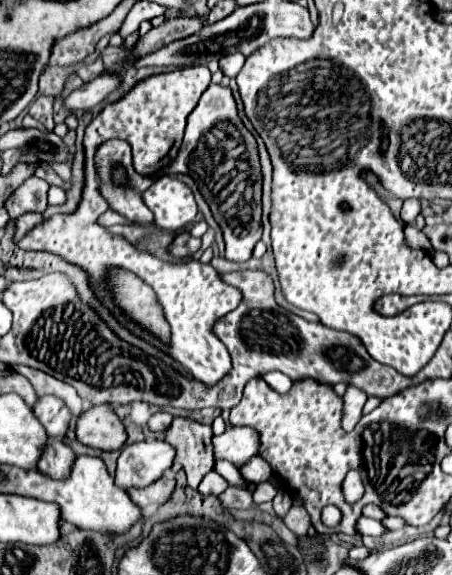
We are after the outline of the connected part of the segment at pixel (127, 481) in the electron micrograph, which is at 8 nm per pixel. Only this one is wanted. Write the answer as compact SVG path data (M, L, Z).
M144 440L126 446L118 458L116 486L128 490L152 484L172 466L174 454L174 448L164 440Z

